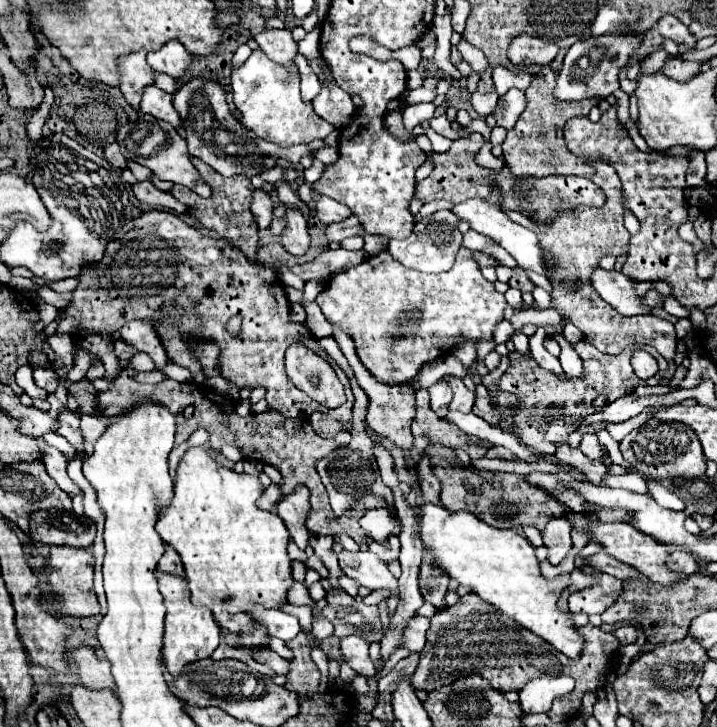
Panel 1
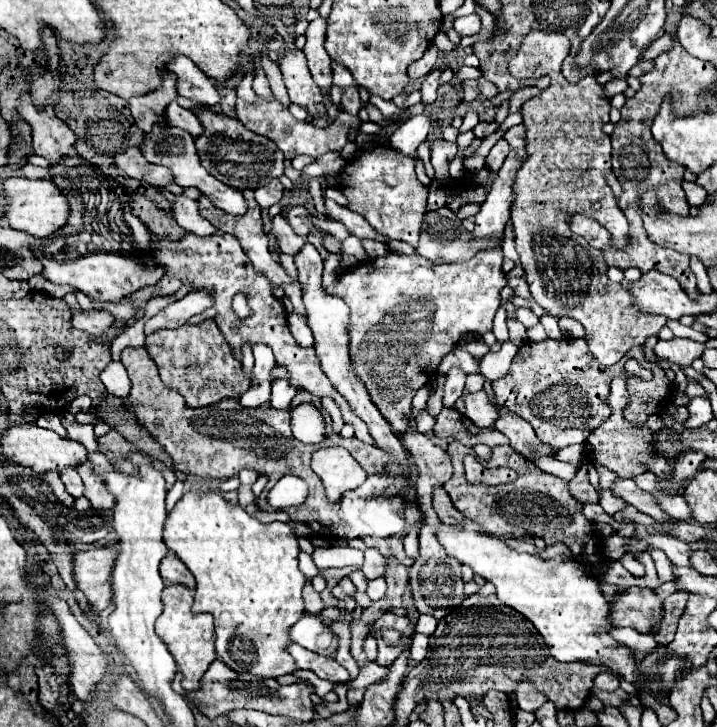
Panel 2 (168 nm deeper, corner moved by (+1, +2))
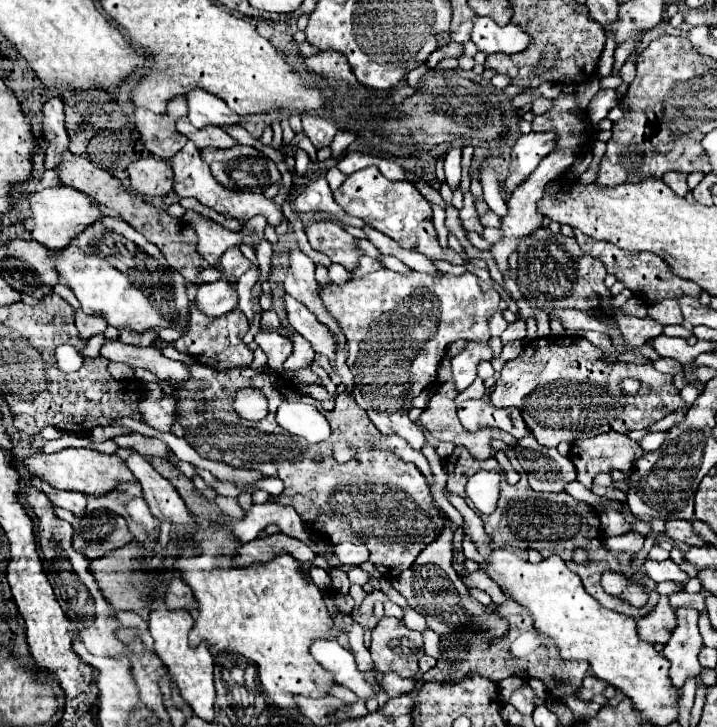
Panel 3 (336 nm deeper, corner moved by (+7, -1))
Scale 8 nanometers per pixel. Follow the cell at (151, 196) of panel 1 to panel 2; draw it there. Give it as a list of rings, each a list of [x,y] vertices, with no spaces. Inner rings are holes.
[[[176,196],[174,218],[176,218],[178,226],[182,226],[186,232],[192,232],[196,236],[210,236],[210,234],[218,232],[218,228],[214,228],[206,218],[200,216],[198,202],[194,202],[186,196]]]

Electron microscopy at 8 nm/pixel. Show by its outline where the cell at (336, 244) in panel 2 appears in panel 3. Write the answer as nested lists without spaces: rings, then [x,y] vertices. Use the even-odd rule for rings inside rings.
[[[332,221],[310,223],[304,229],[304,233],[312,249],[330,257],[332,263],[340,263],[346,269],[354,269],[358,265],[358,257],[362,255],[362,251],[354,243],[354,237],[348,235],[340,223]]]

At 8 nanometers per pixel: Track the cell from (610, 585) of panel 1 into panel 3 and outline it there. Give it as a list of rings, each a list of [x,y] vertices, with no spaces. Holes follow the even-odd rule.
[[[660,595],[656,607],[648,615],[636,619],[636,629],[640,639],[648,643],[668,643],[676,623],[678,621],[676,621],[674,609],[668,603],[668,597]]]

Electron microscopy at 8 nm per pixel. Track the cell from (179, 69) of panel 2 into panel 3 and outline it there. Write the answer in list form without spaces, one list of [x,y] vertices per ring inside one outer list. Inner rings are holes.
[[[196,87],[186,97],[188,101],[188,119],[194,127],[206,127],[206,125],[236,125],[238,115],[226,107],[222,99],[216,99],[212,93]]]

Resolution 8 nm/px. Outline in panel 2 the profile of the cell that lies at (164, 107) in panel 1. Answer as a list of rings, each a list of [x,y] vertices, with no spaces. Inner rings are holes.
[[[178,102],[170,104],[166,108],[166,120],[170,126],[176,126],[176,128],[182,128],[182,130],[188,130],[194,138],[202,136],[202,122],[198,120],[196,114],[184,110],[178,106]]]

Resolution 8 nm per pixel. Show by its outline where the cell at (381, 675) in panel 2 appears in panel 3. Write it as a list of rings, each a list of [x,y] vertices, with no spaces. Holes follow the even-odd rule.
[[[382,673],[380,687],[386,691],[386,695],[390,695],[390,697],[396,695],[398,697],[398,695],[410,693],[414,689],[414,679],[404,679],[396,673]]]

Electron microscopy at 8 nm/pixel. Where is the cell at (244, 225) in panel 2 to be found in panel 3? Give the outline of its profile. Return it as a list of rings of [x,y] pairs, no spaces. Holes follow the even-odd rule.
[[[284,293],[284,307],[286,307],[286,315],[290,325],[294,327],[296,333],[300,333],[316,353],[322,353],[330,359],[330,363],[334,363],[334,351],[336,345],[332,341],[332,333],[328,331],[328,327],[324,327],[316,315],[312,315],[312,311],[308,311],[308,307],[304,307],[304,303],[292,299],[288,293]]]

